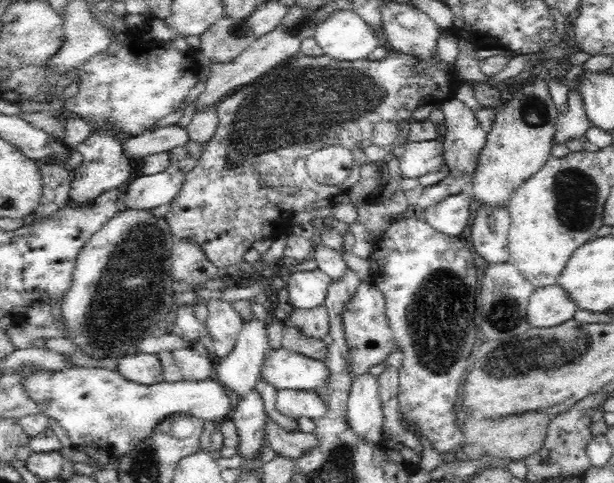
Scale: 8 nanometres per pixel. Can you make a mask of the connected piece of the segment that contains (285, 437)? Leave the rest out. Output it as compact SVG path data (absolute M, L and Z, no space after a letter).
M266 417L265 438L268 445L281 457L288 457L296 461L318 447L318 440L314 433L302 431L288 432L279 427L270 417Z

